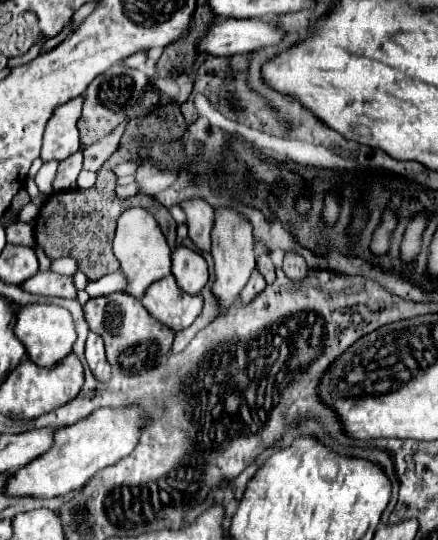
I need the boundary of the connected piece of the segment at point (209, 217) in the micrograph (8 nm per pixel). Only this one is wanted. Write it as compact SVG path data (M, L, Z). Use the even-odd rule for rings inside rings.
M190 199L180 203L188 217L188 237L198 249L210 251L210 231L214 225L214 209L204 199Z

